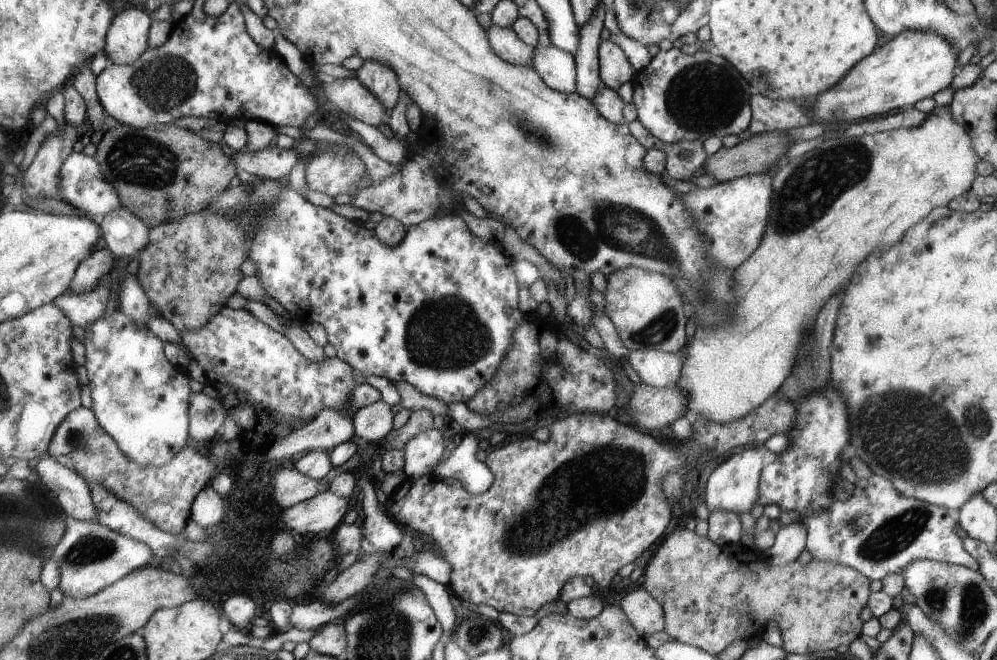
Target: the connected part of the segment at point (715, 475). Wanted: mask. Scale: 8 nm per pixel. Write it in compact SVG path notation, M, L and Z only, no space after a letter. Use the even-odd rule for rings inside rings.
M764 447L748 448L743 452L736 452L724 460L711 473L706 489L705 503L709 511L722 509L735 513L750 512L757 499L759 478L764 466L769 461L769 454Z

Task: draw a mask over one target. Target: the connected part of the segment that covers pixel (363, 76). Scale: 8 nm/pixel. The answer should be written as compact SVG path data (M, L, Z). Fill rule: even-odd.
M364 61L364 65L356 71L357 78L369 88L378 100L390 111L400 101L402 90L399 78L392 68L376 61Z

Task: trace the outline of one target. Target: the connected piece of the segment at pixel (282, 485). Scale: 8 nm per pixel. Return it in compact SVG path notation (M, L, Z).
M278 468L274 472L274 500L287 509L328 490L330 485L311 479L296 468Z

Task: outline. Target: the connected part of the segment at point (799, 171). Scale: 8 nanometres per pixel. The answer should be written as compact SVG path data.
M936 106L930 113L926 113L926 118L920 126L914 128L897 128L889 131L878 131L874 134L862 134L857 137L839 137L833 139L824 139L818 147L806 152L804 155L794 157L786 164L781 166L772 181L772 204L760 246L734 270L734 290L736 290L736 316L726 326L724 330L706 334L706 330L698 328L696 338L688 348L688 358L685 358L681 377L678 379L677 386L683 390L683 393L689 398L688 411L689 415L704 415L707 419L717 423L727 423L728 421L737 421L740 417L746 416L752 409L756 409L772 397L772 394L780 390L785 380L789 377L794 366L798 361L800 346L808 334L808 328L814 324L814 318L824 306L824 302L840 288L844 286L856 266L876 248L888 250L892 245L902 240L906 232L921 220L928 217L934 209L946 207L949 202L962 193L972 189L973 182L976 180L977 164L980 162L978 153L973 149L972 139L965 126L958 124L953 118L952 110L949 106Z

